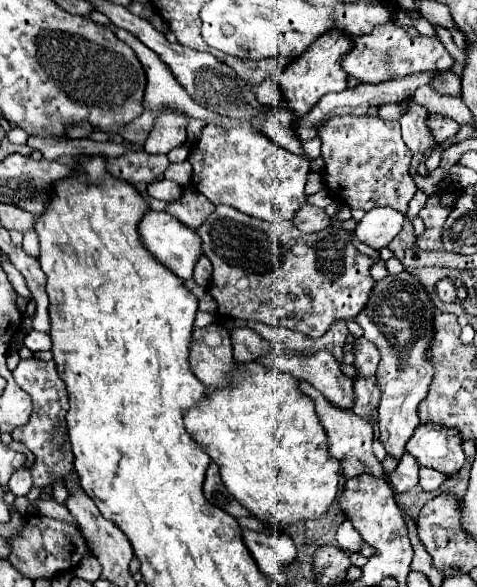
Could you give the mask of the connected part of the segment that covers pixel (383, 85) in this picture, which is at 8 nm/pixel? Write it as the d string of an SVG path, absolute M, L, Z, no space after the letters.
M435 73L407 75L405 79L389 79L389 81L381 81L381 83L373 83L373 85L361 83L361 85L357 85L355 89L345 89L345 91L341 91L341 93L329 93L329 95L325 95L309 113L305 113L303 117L299 117L299 119L295 121L295 135L297 135L301 141L309 141L309 139L315 137L317 127L321 127L321 123L325 123L325 119L331 119L331 117L337 117L337 115L365 115L367 109L373 107L373 105L379 107L379 105L385 105L385 103L399 103L399 101L411 97L417 87L427 85L433 75L435 75Z

